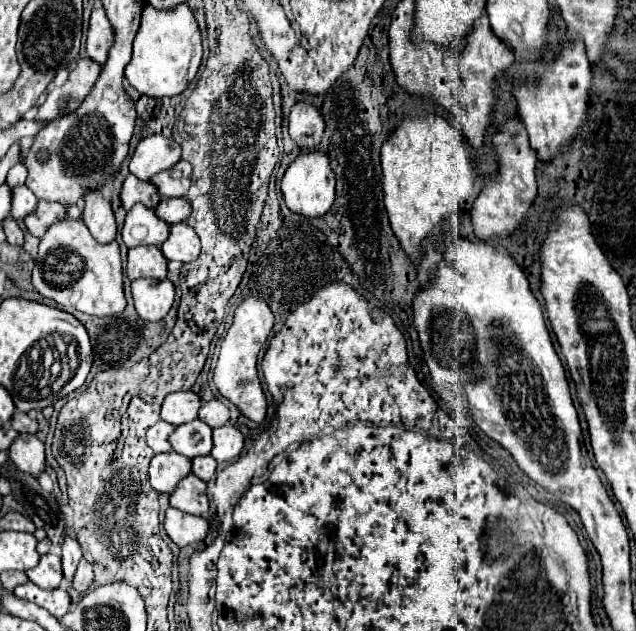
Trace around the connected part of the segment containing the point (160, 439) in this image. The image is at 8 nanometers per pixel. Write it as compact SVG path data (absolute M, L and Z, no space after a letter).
M159 420L157 424L153 424L149 430L147 430L147 444L155 450L155 452L167 452L171 450L171 444L169 444L169 434L175 430L175 426Z

